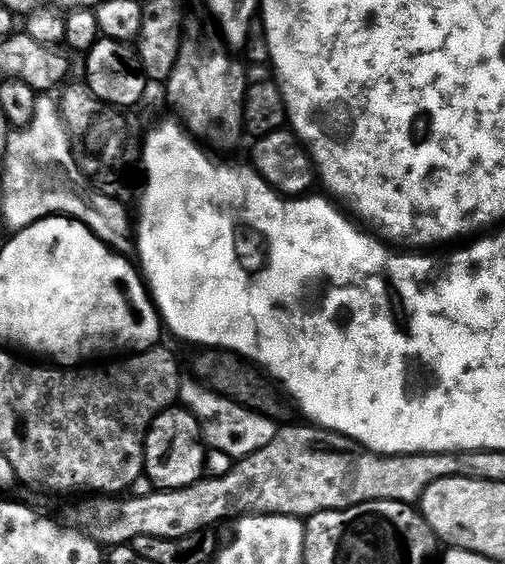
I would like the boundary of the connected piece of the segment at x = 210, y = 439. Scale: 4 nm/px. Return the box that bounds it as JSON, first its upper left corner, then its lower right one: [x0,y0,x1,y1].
[179,381,279,460]

